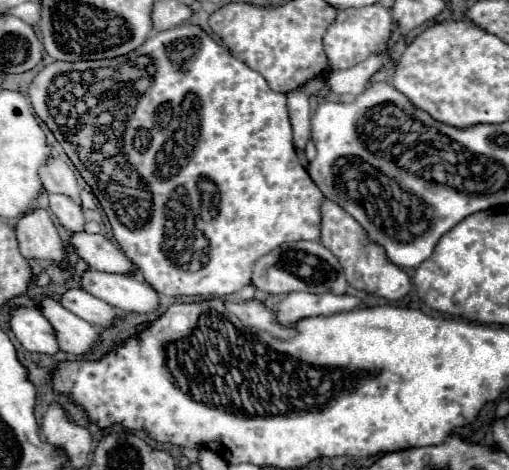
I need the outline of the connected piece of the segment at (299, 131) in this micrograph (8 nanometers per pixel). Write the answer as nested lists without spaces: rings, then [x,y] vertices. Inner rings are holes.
[[[292,91],[286,97],[288,97],[288,111],[294,129],[294,145],[296,149],[302,151],[306,147],[306,141],[310,139],[310,127],[312,127],[308,95],[304,91]]]

